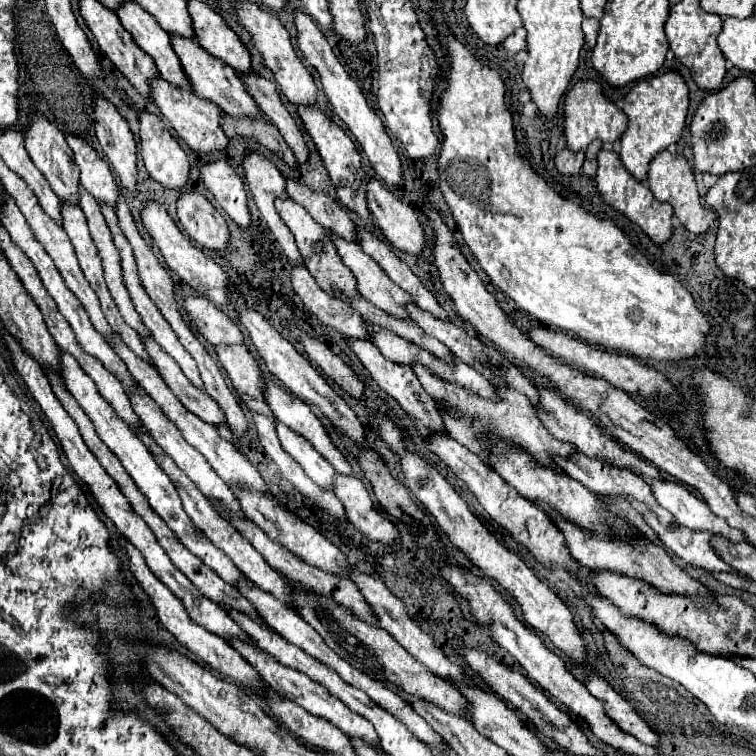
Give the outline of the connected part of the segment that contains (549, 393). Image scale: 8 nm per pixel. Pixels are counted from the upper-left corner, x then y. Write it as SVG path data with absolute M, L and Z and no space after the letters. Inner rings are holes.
M541 387L539 393L541 393L541 403L539 403L539 411L537 411L537 413L539 413L541 421L547 425L547 429L549 429L559 441L571 443L575 451L581 451L581 453L585 453L587 457L597 457L597 459L601 459L601 461L605 461L605 463L609 463L609 465L617 465L617 467L629 469L629 471L633 471L633 473L639 473L639 475L645 477L645 479L661 479L659 469L657 469L655 465L651 465L649 461L645 461L645 459L637 457L635 453L627 451L625 447L621 447L621 445L619 445L617 441L613 441L611 437L605 437L605 433L603 433L597 425L593 425L595 421L593 421L591 417L587 417L585 413L581 413L579 409L575 409L569 401L563 401L561 395L557 395L553 389Z

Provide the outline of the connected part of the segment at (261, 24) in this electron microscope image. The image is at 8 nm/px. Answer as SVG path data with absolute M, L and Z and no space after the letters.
M237 1L235 11L239 15L239 23L251 33L255 47L263 55L263 63L275 73L275 81L281 85L281 91L287 95L287 99L295 105L315 107L315 103L317 103L315 79L313 79L311 71L303 65L301 57L295 53L295 49L291 45L291 35L283 27L283 23L269 11L263 11L261 7L257 7L255 3L249 3L249 1Z

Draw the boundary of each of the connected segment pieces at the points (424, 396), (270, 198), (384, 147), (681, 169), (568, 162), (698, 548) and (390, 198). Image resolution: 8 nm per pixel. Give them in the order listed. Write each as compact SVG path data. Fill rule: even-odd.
M349 339L351 349L355 351L355 355L361 359L361 363L369 369L369 373L373 375L373 379L379 383L379 387L389 393L405 411L407 415L411 415L413 419L417 419L419 423L423 423L427 429L431 429L431 433L445 433L443 429L443 419L439 415L439 409L435 405L435 401L429 397L429 393L423 389L423 385L419 385L419 379L415 377L413 369L407 365L397 365L389 359L385 359L379 349L375 349L375 345L371 341L351 341Z
M249 153L243 161L243 169L247 175L247 185L253 193L253 199L261 211L261 217L269 225L271 233L275 235L277 243L283 247L287 259L291 265L305 265L303 257L295 245L295 239L291 237L291 231L279 217L275 209L275 199L289 199L285 191L285 177L279 173L279 169L265 157L257 153Z
M295 13L295 27L299 31L299 51L301 55L307 59L307 63L311 67L315 67L319 71L323 89L335 109L335 113L345 121L345 125L349 127L349 131L355 135L355 139L359 141L359 145L363 147L363 151L369 157L371 167L375 169L377 177L389 185L389 187L403 187L403 169L401 169L401 159L393 147L391 137L387 135L383 121L379 119L379 115L369 107L363 91L359 89L359 85L349 77L349 73L345 71L345 67L341 65L339 57L335 55L335 51L331 49L331 45L327 43L327 39L323 37L323 33L319 31L319 27L311 21L311 17L307 17L305 13Z
M661 151L655 155L655 159L649 165L649 189L655 195L657 201L667 201L673 205L675 215L679 217L679 221L685 225L685 229L689 229L691 233L705 233L709 229L709 225L715 219L713 211L707 211L701 201L699 201L699 193L697 193L697 183L695 183L695 175L693 169L689 165L689 161L683 155L673 155L669 151Z
M563 147L555 155L555 167L563 175L575 175L575 173L579 173L581 165L583 165L583 153L581 151L573 153L569 147Z
M637 509L637 511L643 513L647 525L659 535L663 545L667 549L671 549L687 565L701 567L701 569L711 571L711 573L725 571L725 573L739 575L739 571L731 569L719 557L715 547L709 543L711 533L699 533L699 531L693 531L693 529L683 529L681 525L679 525L679 529L663 529L663 525L659 525L659 521L655 521L655 517L651 517L651 513L647 513L647 509Z
M369 179L367 185L369 209L375 215L383 237L389 239L389 243L399 251L405 251L409 255L421 255L427 247L427 239L423 225L419 223L417 211L411 205L399 201L377 179Z

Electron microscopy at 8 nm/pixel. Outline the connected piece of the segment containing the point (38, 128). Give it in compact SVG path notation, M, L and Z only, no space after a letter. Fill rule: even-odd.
M31 115L31 125L25 133L25 149L33 163L41 169L45 179L49 181L51 189L63 203L79 205L79 167L73 163L73 153L71 147L65 141L65 135L51 125L43 115Z

